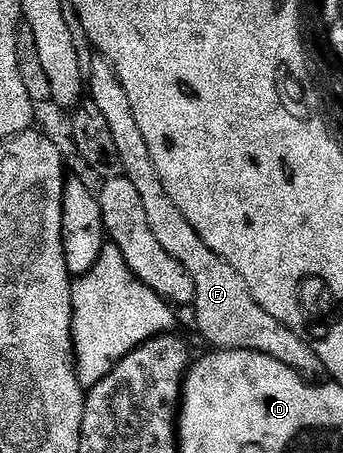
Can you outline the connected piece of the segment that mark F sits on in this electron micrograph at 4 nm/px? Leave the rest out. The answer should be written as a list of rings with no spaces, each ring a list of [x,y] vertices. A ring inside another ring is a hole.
[[[93,55],[87,61],[87,93],[95,107],[103,111],[107,127],[111,127],[111,139],[115,139],[115,151],[119,151],[122,174],[131,179],[132,186],[143,199],[147,227],[151,227],[156,248],[160,252],[162,249],[167,256],[174,257],[181,264],[180,268],[193,280],[191,306],[193,305],[193,313],[197,316],[198,331],[213,344],[210,346],[214,350],[259,351],[263,355],[271,355],[271,359],[279,359],[279,363],[291,367],[297,373],[309,375],[313,365],[315,369],[312,347],[299,335],[295,335],[295,331],[279,323],[279,319],[267,315],[267,311],[263,311],[259,303],[255,303],[240,275],[222,257],[215,255],[215,251],[211,251],[207,243],[199,239],[191,223],[183,219],[179,207],[175,207],[175,203],[171,203],[171,199],[163,191],[163,183],[145,150],[143,135],[139,135],[139,127],[130,111],[121,81],[117,78],[114,66],[100,55]]]

